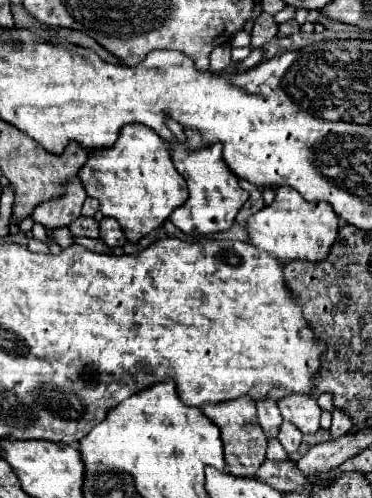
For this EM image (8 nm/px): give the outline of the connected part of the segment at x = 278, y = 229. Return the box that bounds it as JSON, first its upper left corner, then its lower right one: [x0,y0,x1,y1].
[247,186,341,264]

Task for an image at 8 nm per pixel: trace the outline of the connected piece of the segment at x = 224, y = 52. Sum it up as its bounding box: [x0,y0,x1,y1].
[211,44,231,72]

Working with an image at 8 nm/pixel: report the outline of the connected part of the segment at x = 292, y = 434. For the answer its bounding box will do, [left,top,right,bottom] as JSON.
[277,422,303,454]

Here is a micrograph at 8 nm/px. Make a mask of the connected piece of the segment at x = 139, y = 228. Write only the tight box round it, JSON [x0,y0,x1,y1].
[79,124,187,244]

